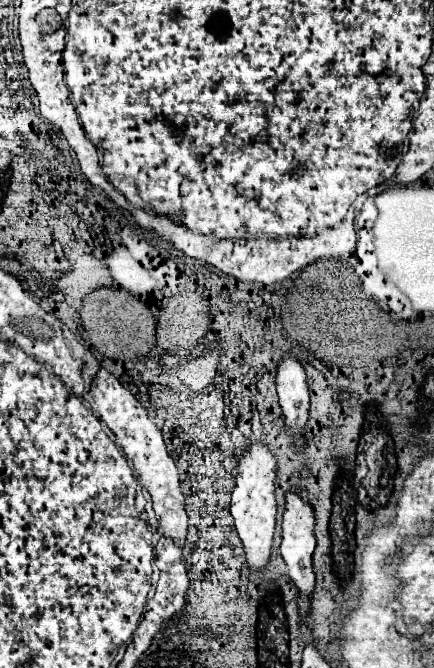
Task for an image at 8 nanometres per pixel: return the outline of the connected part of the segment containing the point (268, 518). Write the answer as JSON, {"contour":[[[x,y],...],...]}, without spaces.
{"contour":[[[250,444],[248,450],[236,458],[238,474],[236,474],[236,488],[232,490],[232,504],[230,514],[234,516],[234,524],[238,536],[244,542],[246,558],[252,570],[264,570],[270,558],[272,536],[274,536],[274,520],[276,520],[276,498],[274,498],[274,482],[276,482],[276,468],[278,462],[266,444]]]}

